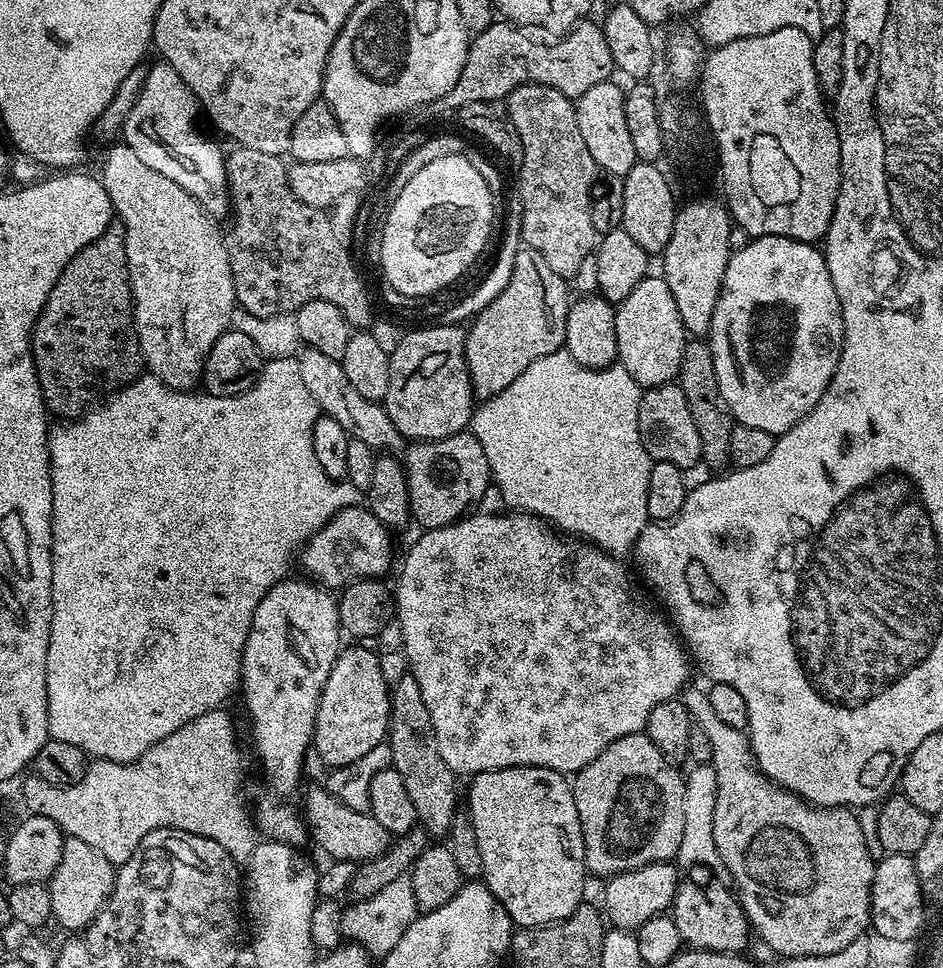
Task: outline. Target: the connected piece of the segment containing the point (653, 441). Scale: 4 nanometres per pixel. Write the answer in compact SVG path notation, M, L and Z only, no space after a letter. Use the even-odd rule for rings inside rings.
M679 383L659 384L656 388L641 391L638 430L642 434L642 446L646 446L653 462L674 462L674 466L686 469L702 459L702 438L698 438L698 426L694 426L694 418L690 418L690 406L686 406L686 394L682 394Z

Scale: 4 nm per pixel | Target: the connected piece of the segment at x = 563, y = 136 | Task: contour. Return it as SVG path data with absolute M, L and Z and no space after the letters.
M531 82L518 86L506 97L510 122L518 130L522 142L522 162L520 172L520 232L524 235L523 243L538 250L543 260L552 267L554 274L571 278L578 274L579 264L593 255L598 243L598 233L590 218L592 185L598 179L598 169L586 142L582 142L582 130L578 130L576 105L569 97L562 95L557 88Z

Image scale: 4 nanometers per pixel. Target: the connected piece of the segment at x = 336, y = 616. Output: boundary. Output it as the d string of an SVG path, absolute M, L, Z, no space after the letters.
M292 579L279 580L266 594L266 598L258 602L258 610L254 610L254 622L250 624L250 634L246 638L242 656L239 687L242 692L244 688L244 706L252 719L252 744L256 747L256 756L260 759L261 770L264 771L264 793L261 794L256 808L254 804L254 823L267 839L300 846L303 840L309 839L310 833L298 807L296 791L300 788L304 755L313 747L312 735L316 729L320 695L342 647L342 629L337 597L311 579Z

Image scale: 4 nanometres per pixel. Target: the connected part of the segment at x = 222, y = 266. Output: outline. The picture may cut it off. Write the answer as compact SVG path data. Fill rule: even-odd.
M117 142L107 152L104 169L98 172L98 178L103 182L106 194L110 194L115 215L124 223L122 239L126 246L140 355L151 375L166 386L187 392L201 383L206 358L214 342L229 331L232 314L238 308L222 228L193 196L178 186L178 182L170 182L170 178L158 174L158 170L146 166L128 144Z

